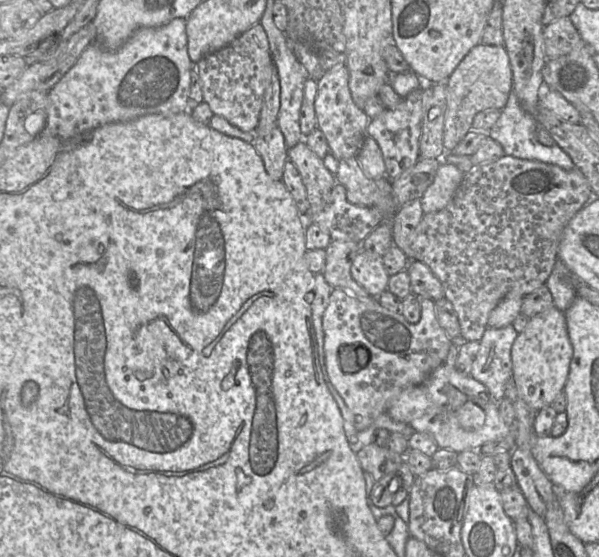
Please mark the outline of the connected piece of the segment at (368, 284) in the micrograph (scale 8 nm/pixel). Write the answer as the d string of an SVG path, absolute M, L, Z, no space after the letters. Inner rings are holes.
M361 250L352 261L351 275L372 297L377 297L388 290L390 276L380 255Z

